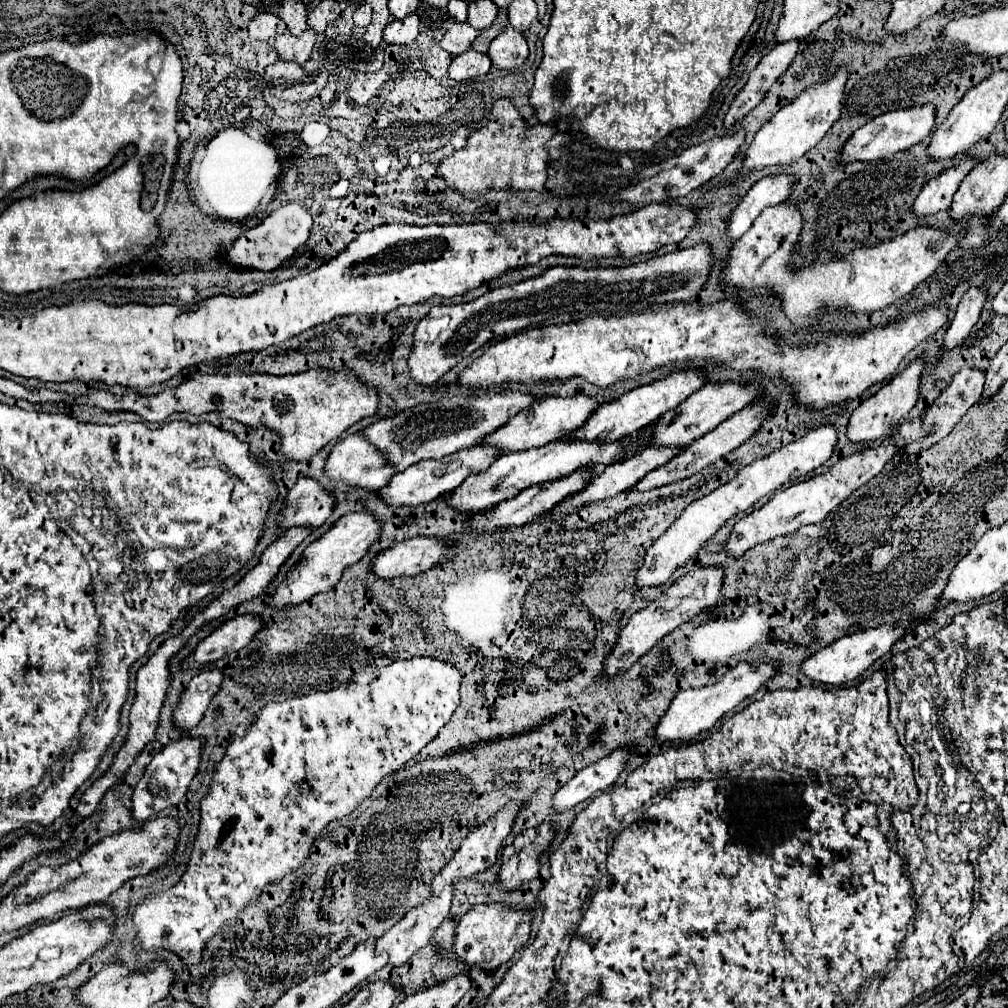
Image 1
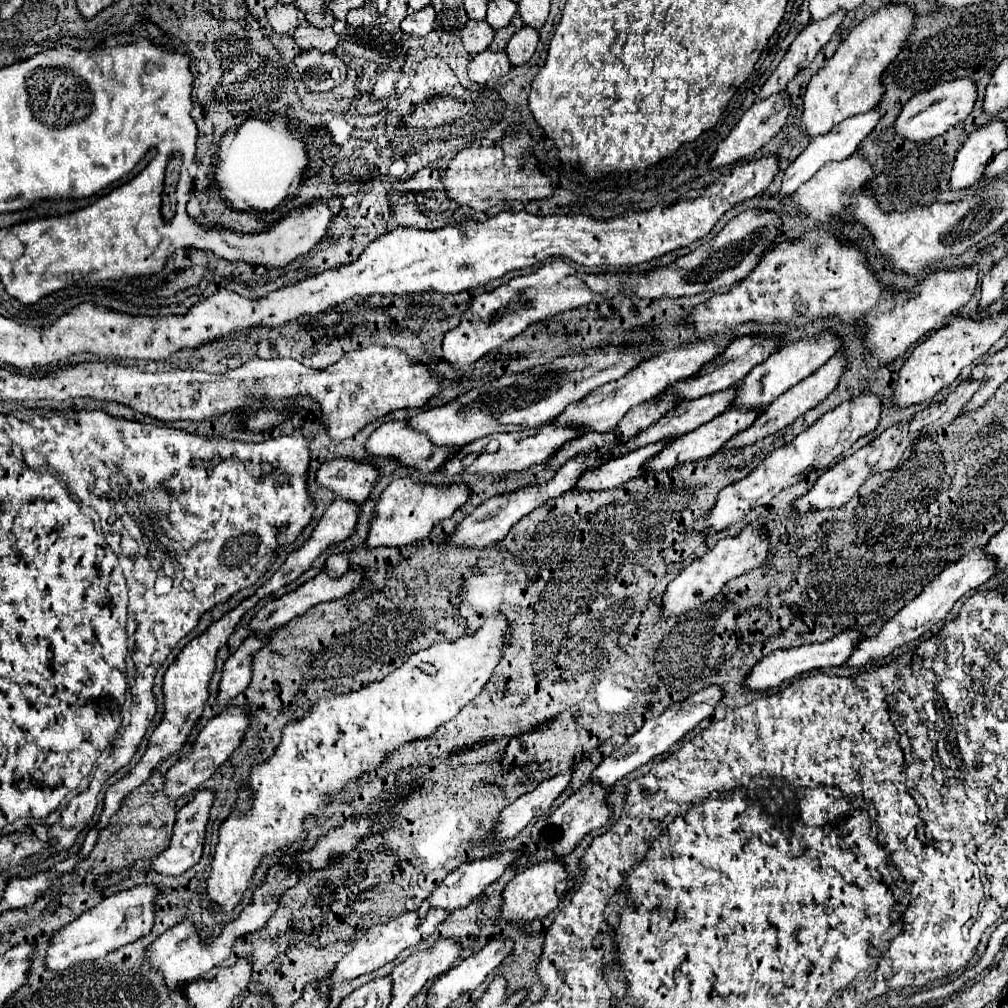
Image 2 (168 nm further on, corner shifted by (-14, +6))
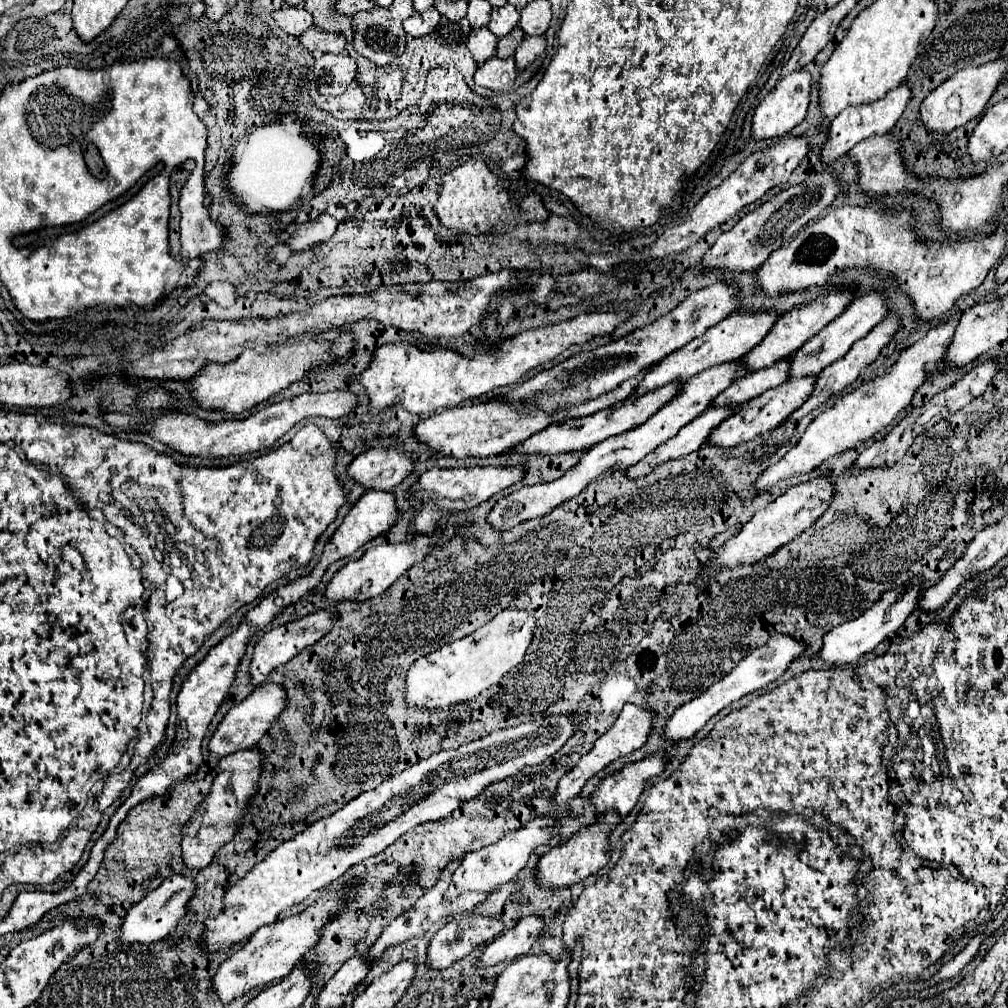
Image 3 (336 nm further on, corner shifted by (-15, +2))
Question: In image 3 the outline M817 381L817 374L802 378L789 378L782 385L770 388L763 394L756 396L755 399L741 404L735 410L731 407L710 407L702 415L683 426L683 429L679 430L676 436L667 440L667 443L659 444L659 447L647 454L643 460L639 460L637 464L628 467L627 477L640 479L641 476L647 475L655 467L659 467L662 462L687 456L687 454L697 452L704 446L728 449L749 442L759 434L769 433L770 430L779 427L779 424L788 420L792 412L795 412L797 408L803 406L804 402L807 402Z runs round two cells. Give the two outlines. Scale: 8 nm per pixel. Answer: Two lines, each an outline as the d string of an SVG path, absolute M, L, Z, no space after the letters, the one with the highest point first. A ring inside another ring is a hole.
M809 375L802 378L789 378L782 385L770 388L763 394L756 396L745 404L737 407L734 415L727 417L708 437L708 446L728 449L738 444L749 442L759 434L769 433L770 430L779 427L779 424L788 420L792 412L803 406L809 396L813 393L814 387L818 381L818 375Z
M710 407L702 415L683 426L683 429L667 440L667 443L659 444L659 447L647 454L643 460L628 467L627 477L640 479L655 467L659 467L662 462L687 456L708 446L708 437L712 431L727 420L727 417L734 415L734 411L731 407Z

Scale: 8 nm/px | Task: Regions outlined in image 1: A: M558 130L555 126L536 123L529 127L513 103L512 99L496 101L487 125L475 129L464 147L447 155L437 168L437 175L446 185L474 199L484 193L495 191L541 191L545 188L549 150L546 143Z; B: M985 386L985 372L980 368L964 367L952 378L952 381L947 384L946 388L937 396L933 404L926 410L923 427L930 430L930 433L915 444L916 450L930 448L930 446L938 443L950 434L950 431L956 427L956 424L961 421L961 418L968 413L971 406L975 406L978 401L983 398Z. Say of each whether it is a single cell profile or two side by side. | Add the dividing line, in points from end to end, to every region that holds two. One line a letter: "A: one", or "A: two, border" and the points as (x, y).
A: one
B: one

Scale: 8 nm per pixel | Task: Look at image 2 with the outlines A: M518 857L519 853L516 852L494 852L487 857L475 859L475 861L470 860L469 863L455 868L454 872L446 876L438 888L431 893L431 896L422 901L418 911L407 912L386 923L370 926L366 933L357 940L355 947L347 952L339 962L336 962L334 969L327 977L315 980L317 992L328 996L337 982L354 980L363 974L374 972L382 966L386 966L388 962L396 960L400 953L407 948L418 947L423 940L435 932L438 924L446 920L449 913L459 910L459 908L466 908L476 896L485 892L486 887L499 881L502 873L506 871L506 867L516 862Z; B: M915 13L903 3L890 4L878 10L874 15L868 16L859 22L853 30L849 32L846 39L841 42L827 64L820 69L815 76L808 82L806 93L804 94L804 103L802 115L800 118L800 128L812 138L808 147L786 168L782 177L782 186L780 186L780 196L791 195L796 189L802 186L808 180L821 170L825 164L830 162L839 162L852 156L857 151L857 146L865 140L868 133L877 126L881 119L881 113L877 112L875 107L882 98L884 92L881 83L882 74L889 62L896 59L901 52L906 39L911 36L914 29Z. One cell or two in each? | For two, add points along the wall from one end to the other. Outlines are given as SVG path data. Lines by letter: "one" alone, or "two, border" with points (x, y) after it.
A: two, border (417, 911), (417, 918), (420, 922), (433, 907), (449, 912)
B: two, border (874, 109), (872, 108), (860, 114), (849, 115), (826, 133), (812, 139)

